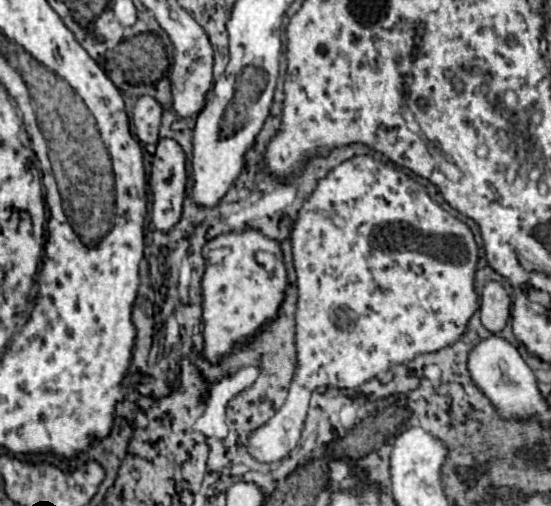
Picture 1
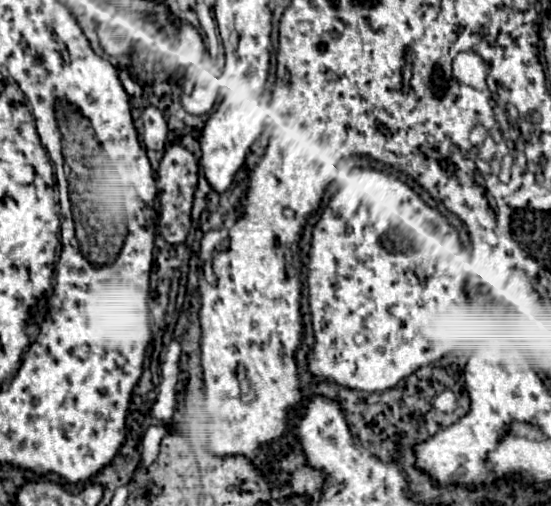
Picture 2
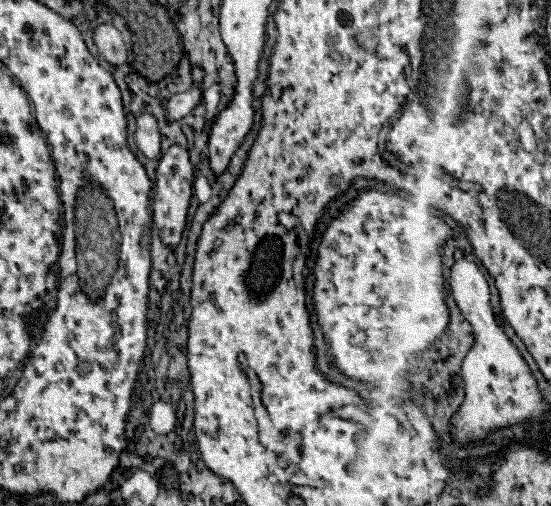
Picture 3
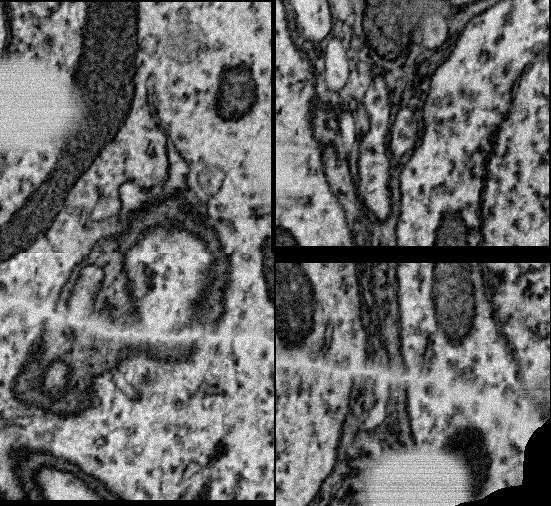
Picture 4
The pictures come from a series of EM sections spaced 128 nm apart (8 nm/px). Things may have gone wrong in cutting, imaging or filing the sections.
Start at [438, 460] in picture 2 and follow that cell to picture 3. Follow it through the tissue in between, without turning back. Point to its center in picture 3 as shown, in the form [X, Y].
[500, 392]

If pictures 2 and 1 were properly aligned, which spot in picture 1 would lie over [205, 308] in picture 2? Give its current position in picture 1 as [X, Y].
[200, 305]

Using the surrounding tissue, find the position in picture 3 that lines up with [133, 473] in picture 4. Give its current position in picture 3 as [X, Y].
[412, 476]

